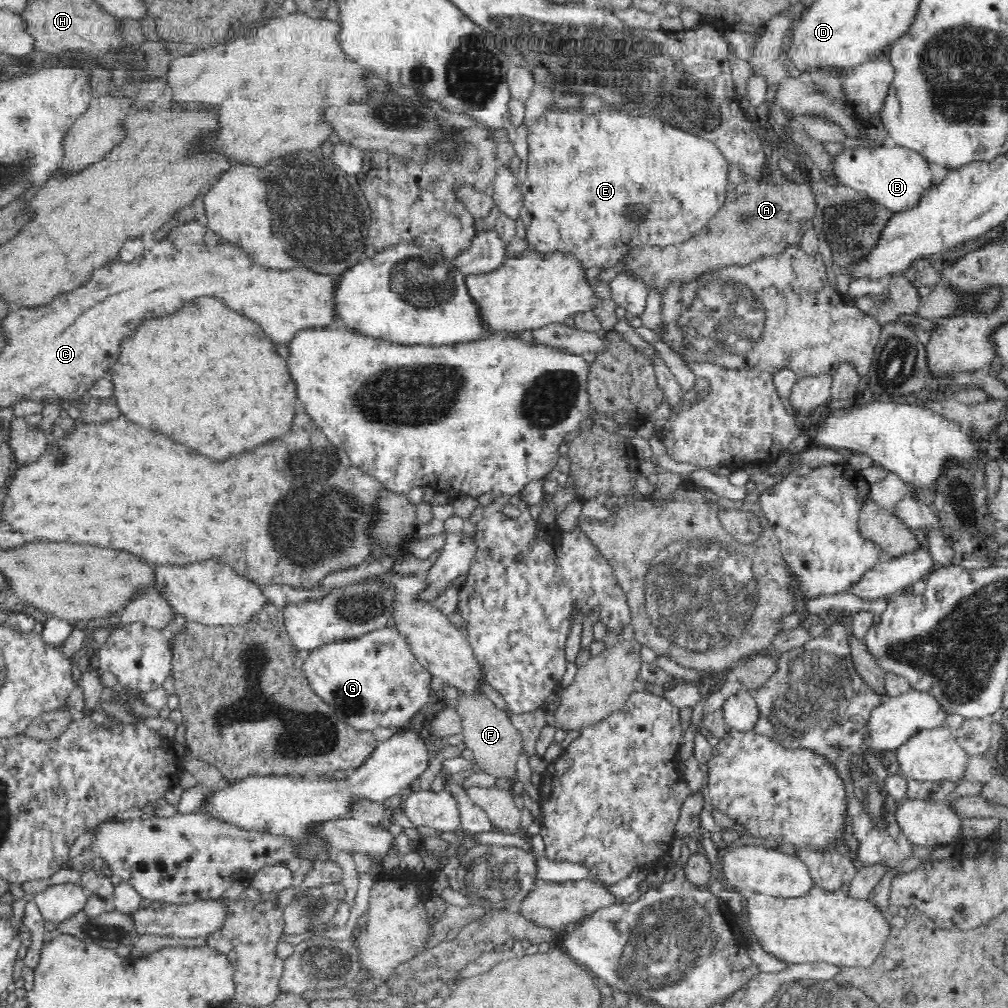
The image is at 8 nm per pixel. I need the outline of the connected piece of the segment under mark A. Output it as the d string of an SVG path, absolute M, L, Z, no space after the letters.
M794 177L780 185L756 182L736 200L726 199L722 208L696 235L673 245L643 244L626 256L623 270L632 269L636 275L659 290L671 281L690 282L702 273L726 265L749 265L802 240L805 229L813 226L816 200L810 184Z

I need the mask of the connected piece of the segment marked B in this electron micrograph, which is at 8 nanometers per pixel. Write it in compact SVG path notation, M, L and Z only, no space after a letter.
M887 143L882 147L871 147L844 151L832 157L832 181L844 184L866 193L872 200L880 203L893 213L909 211L921 203L925 192L934 186L934 170L922 154Z

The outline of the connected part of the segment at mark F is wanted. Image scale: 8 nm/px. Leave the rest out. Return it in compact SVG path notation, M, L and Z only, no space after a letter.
M478 687L475 692L466 693L457 689L456 707L463 724L463 743L474 754L474 763L480 769L497 778L514 778L516 776L516 764L522 753L522 736L520 729L510 721L510 716L504 710L496 708L496 704L490 701Z

